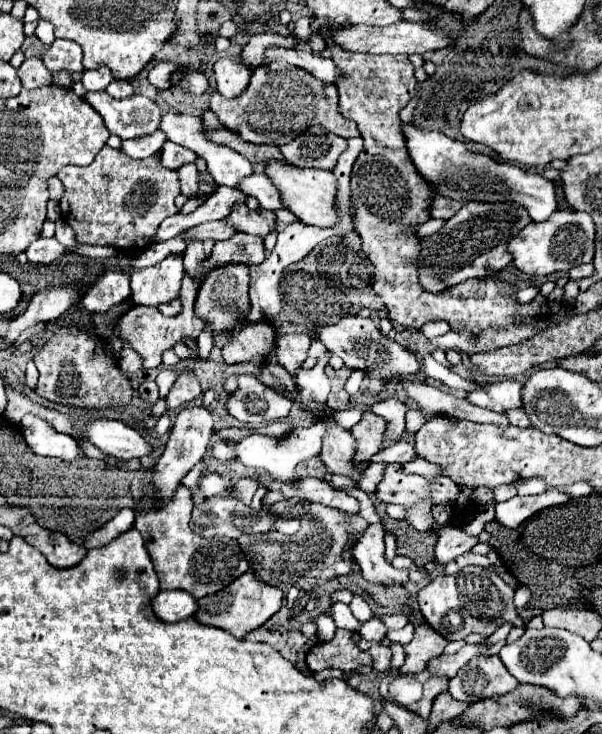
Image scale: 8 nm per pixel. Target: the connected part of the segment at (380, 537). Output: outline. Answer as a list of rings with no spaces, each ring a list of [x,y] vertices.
[[[370,525],[366,535],[354,543],[354,559],[366,581],[378,585],[402,585],[409,579],[409,571],[393,568],[384,557],[384,527]]]

